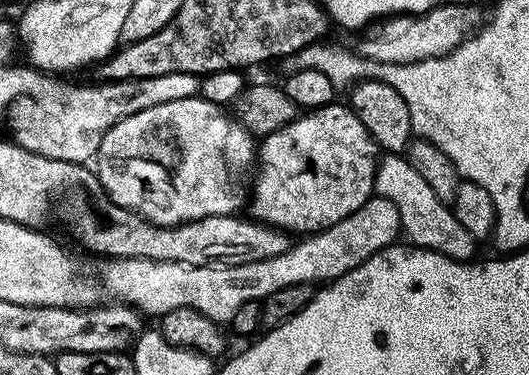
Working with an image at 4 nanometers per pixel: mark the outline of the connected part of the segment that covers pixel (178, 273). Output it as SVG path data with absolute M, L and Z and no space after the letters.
M375 195L366 200L360 211L352 211L348 219L340 219L340 223L332 227L309 234L299 240L302 241L299 245L298 242L291 244L284 255L276 255L276 259L260 259L260 263L243 265L189 265L115 257L101 262L102 289L111 302L129 305L143 315L161 315L176 307L192 307L208 315L208 319L230 323L244 303L262 301L296 283L314 285L342 277L372 259L381 249L395 244L401 233L400 211L396 211L388 199Z

